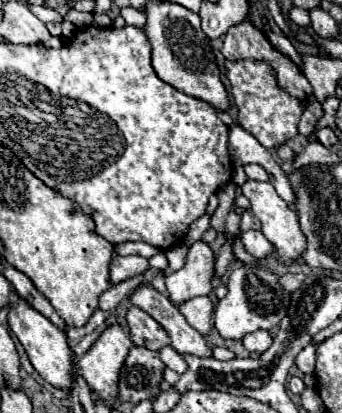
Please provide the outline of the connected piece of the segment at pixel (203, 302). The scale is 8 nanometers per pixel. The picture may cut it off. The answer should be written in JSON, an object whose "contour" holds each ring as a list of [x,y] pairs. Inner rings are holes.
{"contour":[[[198,296],[180,306],[180,312],[188,320],[188,324],[200,332],[210,328],[210,318],[214,312],[214,304],[210,302],[208,296]]]}

